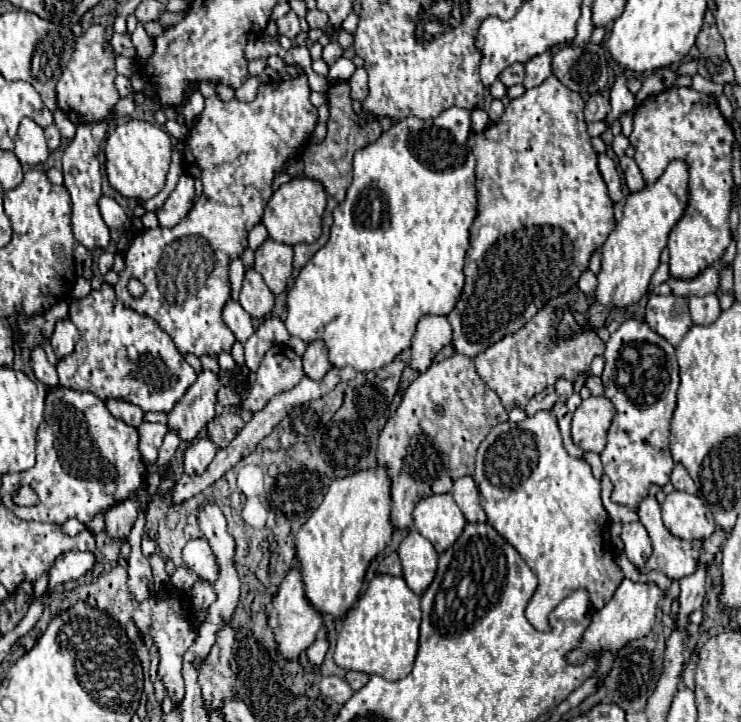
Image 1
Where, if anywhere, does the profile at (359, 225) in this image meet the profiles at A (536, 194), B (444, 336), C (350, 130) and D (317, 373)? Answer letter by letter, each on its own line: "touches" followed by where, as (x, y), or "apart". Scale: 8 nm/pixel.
A: touches (472, 221)
B: touches (418, 321)
C: touches (344, 198)
D: touches (325, 347)

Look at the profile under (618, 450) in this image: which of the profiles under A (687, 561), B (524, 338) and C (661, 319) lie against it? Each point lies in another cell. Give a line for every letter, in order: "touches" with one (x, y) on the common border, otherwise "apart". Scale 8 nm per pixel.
A: touches (640, 502)
B: touches (603, 385)
C: touches (658, 334)

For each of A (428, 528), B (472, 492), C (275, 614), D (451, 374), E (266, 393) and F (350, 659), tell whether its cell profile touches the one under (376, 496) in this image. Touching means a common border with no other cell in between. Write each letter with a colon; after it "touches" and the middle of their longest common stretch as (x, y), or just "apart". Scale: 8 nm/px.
A: apart
B: apart
C: touches (306, 596)
D: touches (389, 493)
E: apart
F: touches (354, 605)

